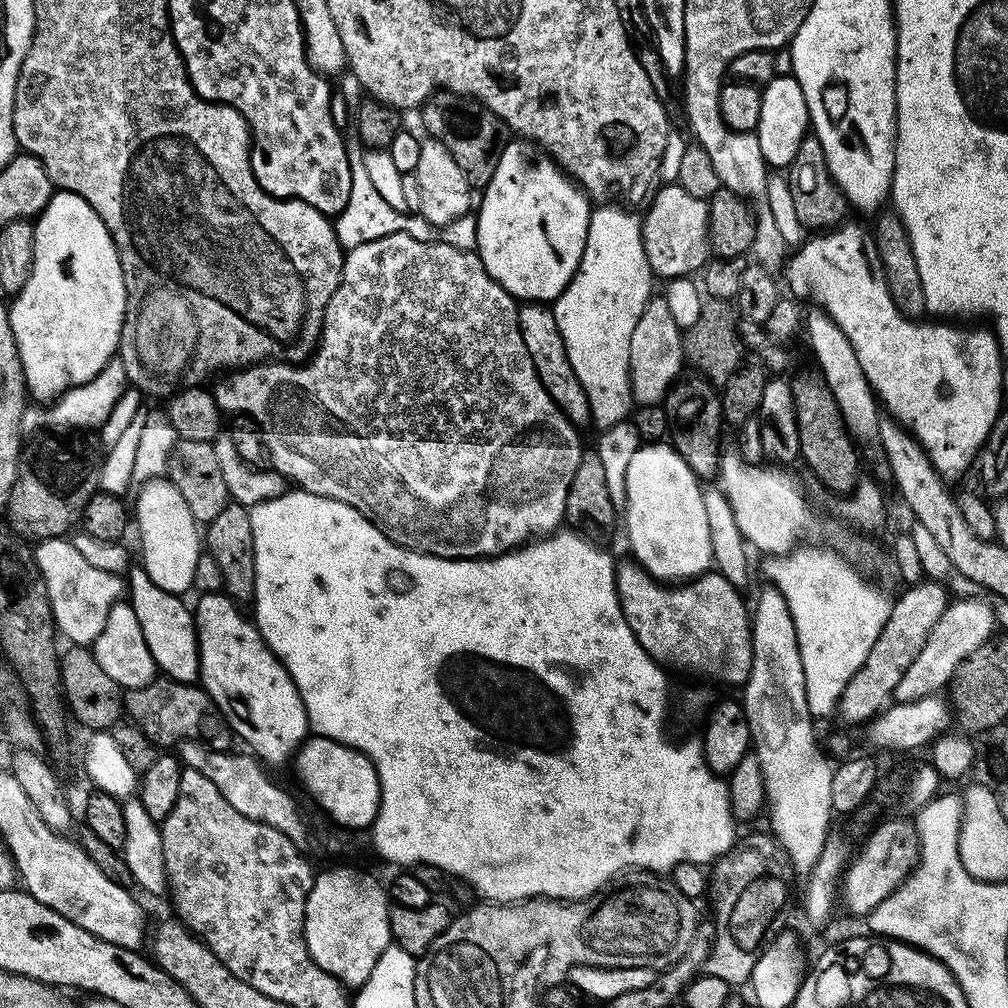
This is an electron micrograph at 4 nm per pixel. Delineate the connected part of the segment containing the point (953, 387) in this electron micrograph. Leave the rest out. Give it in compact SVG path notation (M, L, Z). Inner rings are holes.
M847 224L840 226L845 228L809 235L793 255L797 256L792 260L792 272L812 291L816 299L813 301L823 305L842 334L850 338L850 346L854 346L854 354L858 354L858 366L862 366L862 374L866 374L866 382L872 387L883 411L912 433L940 477L948 482L956 480L971 464L973 467L980 455L980 447L1002 411L1004 368L1000 365L1000 342L988 330L959 328L956 322L923 324L923 319L901 314L898 306L894 306L894 298L890 298L871 231L867 227Z

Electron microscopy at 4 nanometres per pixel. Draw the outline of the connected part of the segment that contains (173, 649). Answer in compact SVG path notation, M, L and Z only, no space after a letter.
M159 590L129 593L128 603L137 615L147 649L157 669L167 679L180 683L195 683L200 674L200 654L197 646L196 621L191 607L177 594Z

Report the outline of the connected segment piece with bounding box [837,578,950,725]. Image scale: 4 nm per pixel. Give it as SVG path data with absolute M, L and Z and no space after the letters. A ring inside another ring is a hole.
M924 578L919 583L904 588L904 594L893 601L892 610L887 622L878 636L878 642L870 648L866 660L850 682L846 684L840 702L837 705L839 716L846 724L866 724L878 716L893 699L898 682L902 675L910 668L910 663L922 650L930 630L945 612L950 603L950 593L943 583Z

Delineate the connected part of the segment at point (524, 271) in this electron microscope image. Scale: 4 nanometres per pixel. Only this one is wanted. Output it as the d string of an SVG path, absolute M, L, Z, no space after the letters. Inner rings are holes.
M512 138L505 143L498 158L498 170L494 170L494 178L490 178L481 196L484 197L478 200L480 212L475 213L478 226L476 252L490 278L494 278L494 282L502 285L517 301L555 302L564 293L582 262L590 215L587 195L539 144Z

